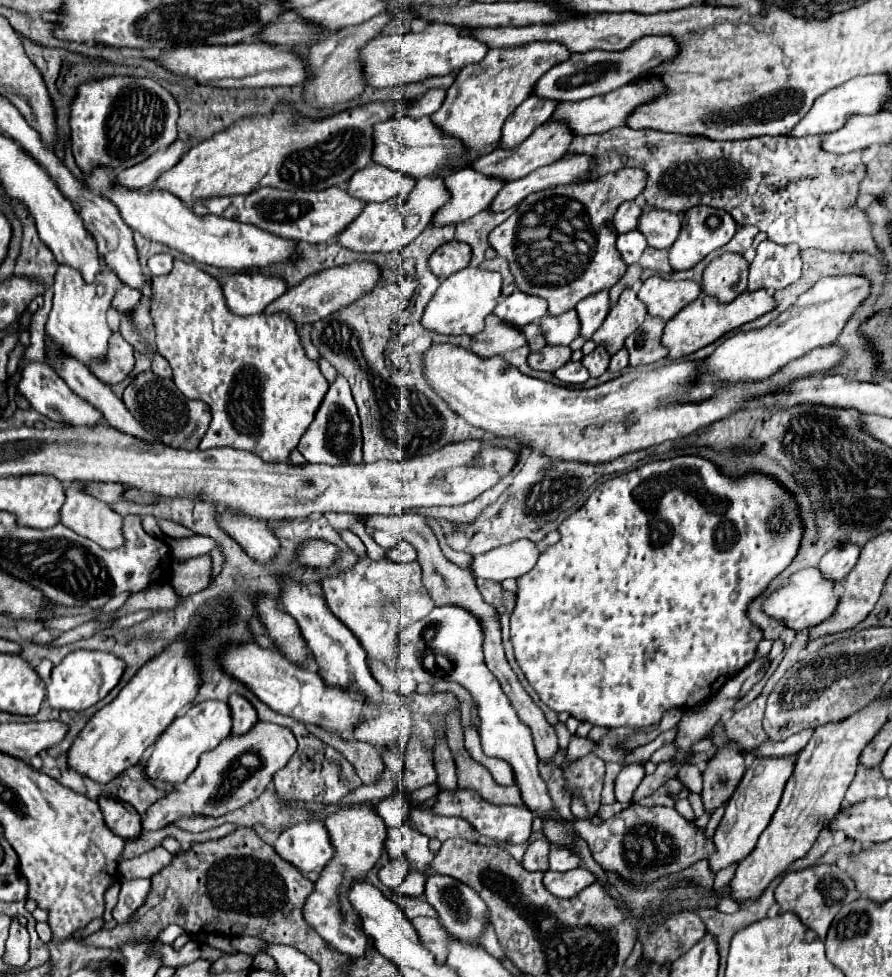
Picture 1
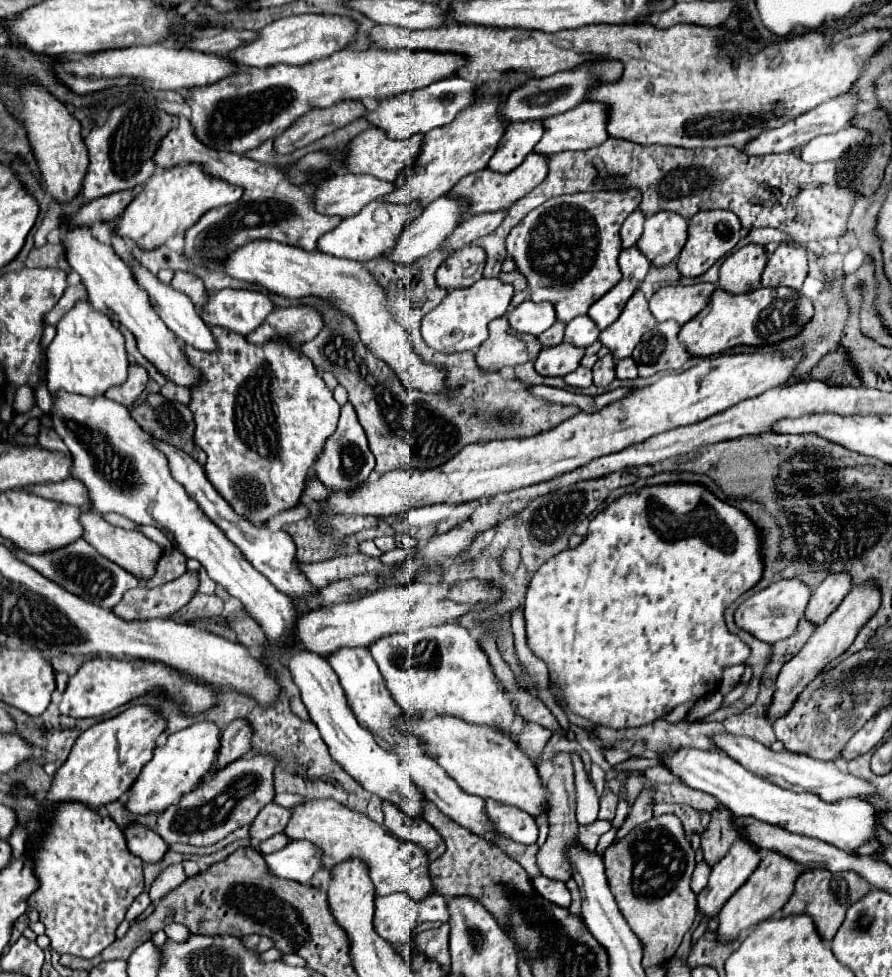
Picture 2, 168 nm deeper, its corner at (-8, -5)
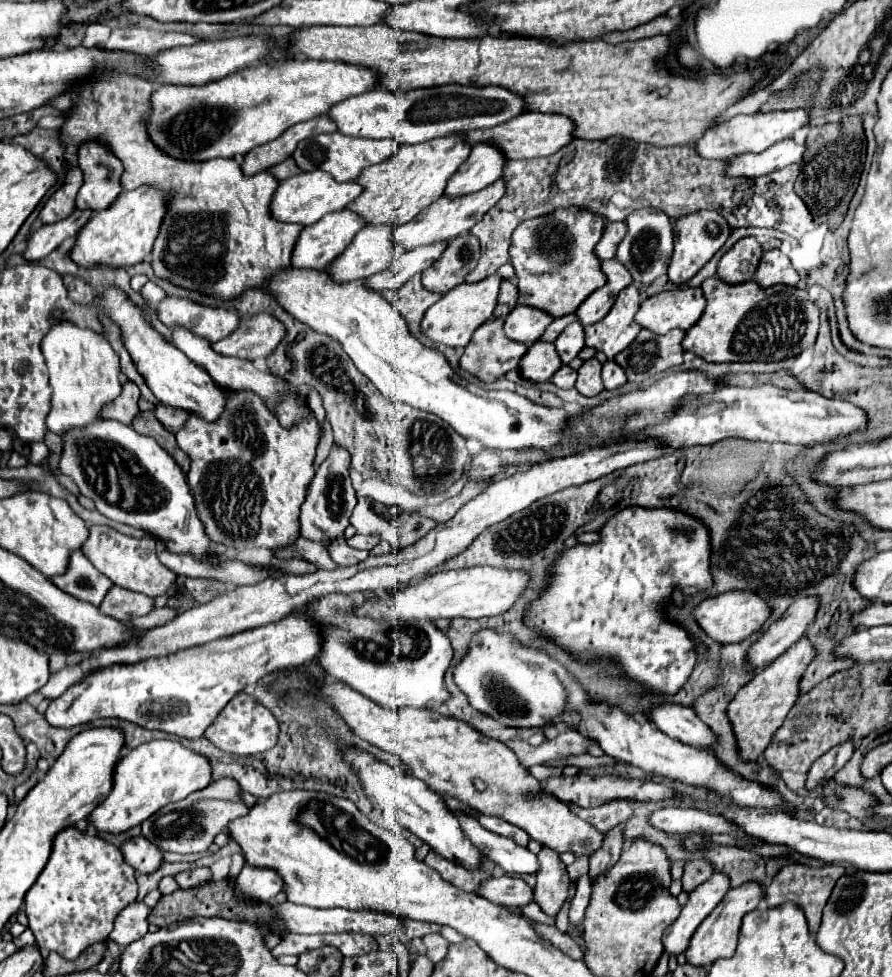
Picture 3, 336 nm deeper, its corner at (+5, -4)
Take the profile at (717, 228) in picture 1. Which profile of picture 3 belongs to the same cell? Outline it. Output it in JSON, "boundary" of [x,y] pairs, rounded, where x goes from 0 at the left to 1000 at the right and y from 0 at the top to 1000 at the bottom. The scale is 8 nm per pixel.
{"boundary":[[[787,215],[787,217],[762,221],[756,227],[756,240],[758,240],[758,246],[756,246],[756,260],[749,272],[749,285],[756,291],[767,291],[812,252],[814,244],[818,242],[818,231],[805,217]]]}

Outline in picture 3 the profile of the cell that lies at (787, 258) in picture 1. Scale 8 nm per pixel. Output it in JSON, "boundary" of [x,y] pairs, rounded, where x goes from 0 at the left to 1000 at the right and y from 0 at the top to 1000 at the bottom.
{"boundary":[[[872,254],[854,260],[854,266],[852,266],[850,276],[845,280],[845,289],[850,289],[854,295],[861,295],[861,293],[868,293],[868,291],[892,293],[895,287],[897,287],[897,282],[888,274],[886,264],[879,262]]]}

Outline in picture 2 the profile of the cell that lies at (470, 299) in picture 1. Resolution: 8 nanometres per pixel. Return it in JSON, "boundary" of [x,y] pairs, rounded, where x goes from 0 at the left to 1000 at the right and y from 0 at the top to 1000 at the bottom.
{"boundary":[[[537,286],[533,292],[524,296],[508,296],[499,304],[492,316],[485,316],[472,329],[472,341],[481,355],[494,361],[510,361],[510,359],[530,359],[546,347],[546,333],[564,324],[575,304],[575,294],[564,290],[562,286]]]}

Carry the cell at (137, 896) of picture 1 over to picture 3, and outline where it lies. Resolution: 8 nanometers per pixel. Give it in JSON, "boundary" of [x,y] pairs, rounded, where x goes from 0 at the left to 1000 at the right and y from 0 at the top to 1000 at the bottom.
{"boundary":[[[161,923],[143,925],[135,933],[132,942],[128,942],[128,952],[123,954],[123,960],[132,968],[143,968],[146,964],[159,960],[166,954],[166,946],[164,946],[166,936],[168,936],[168,929]]]}

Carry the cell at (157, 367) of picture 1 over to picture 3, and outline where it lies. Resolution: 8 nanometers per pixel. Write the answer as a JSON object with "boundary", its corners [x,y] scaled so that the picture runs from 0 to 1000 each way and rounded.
{"boundary":[[[175,414],[173,424],[177,430],[182,430],[186,440],[191,440],[195,444],[206,436],[206,432],[211,428],[211,422],[200,422],[200,418],[186,418],[186,414]]]}

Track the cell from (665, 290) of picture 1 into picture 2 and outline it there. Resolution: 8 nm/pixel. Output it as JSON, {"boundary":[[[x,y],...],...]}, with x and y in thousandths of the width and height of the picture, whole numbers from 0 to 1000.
{"boundary":[[[799,290],[748,292],[748,294],[741,294],[730,304],[728,316],[737,329],[754,327],[761,333],[768,333],[793,314],[799,298],[802,298]]]}

